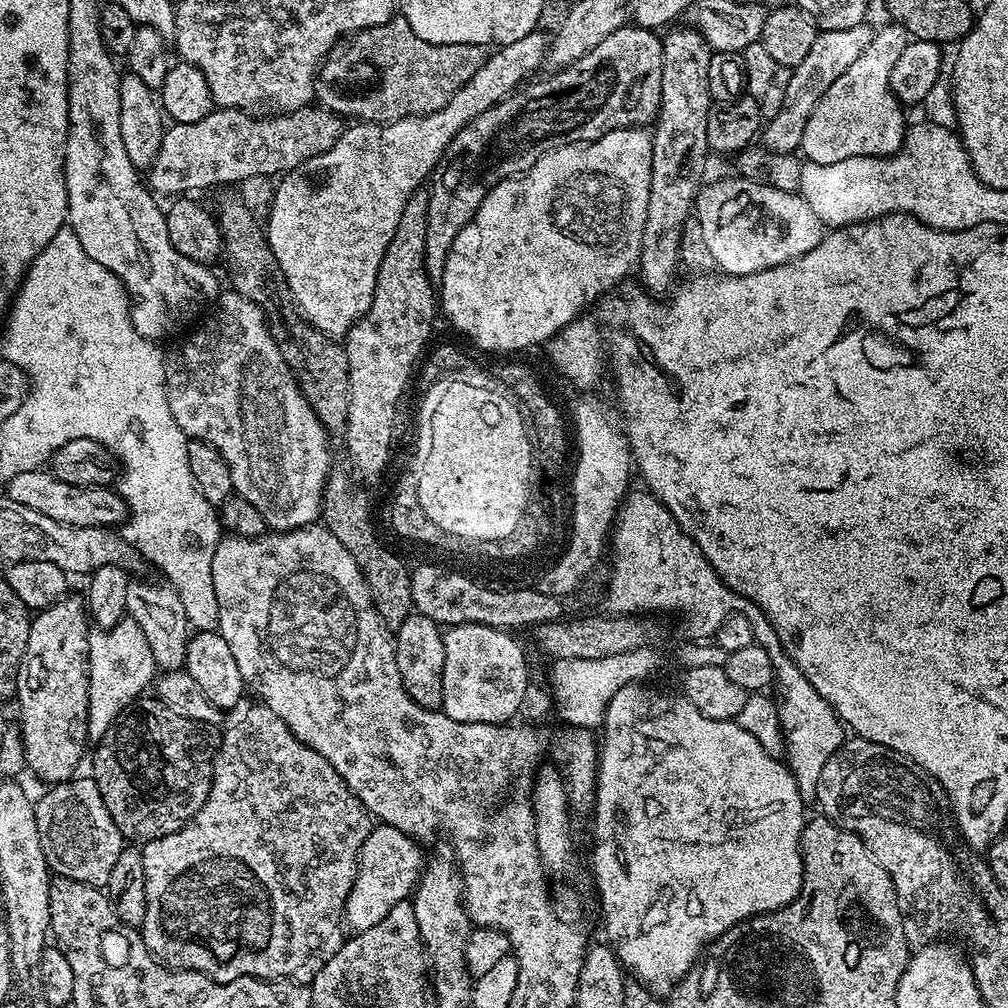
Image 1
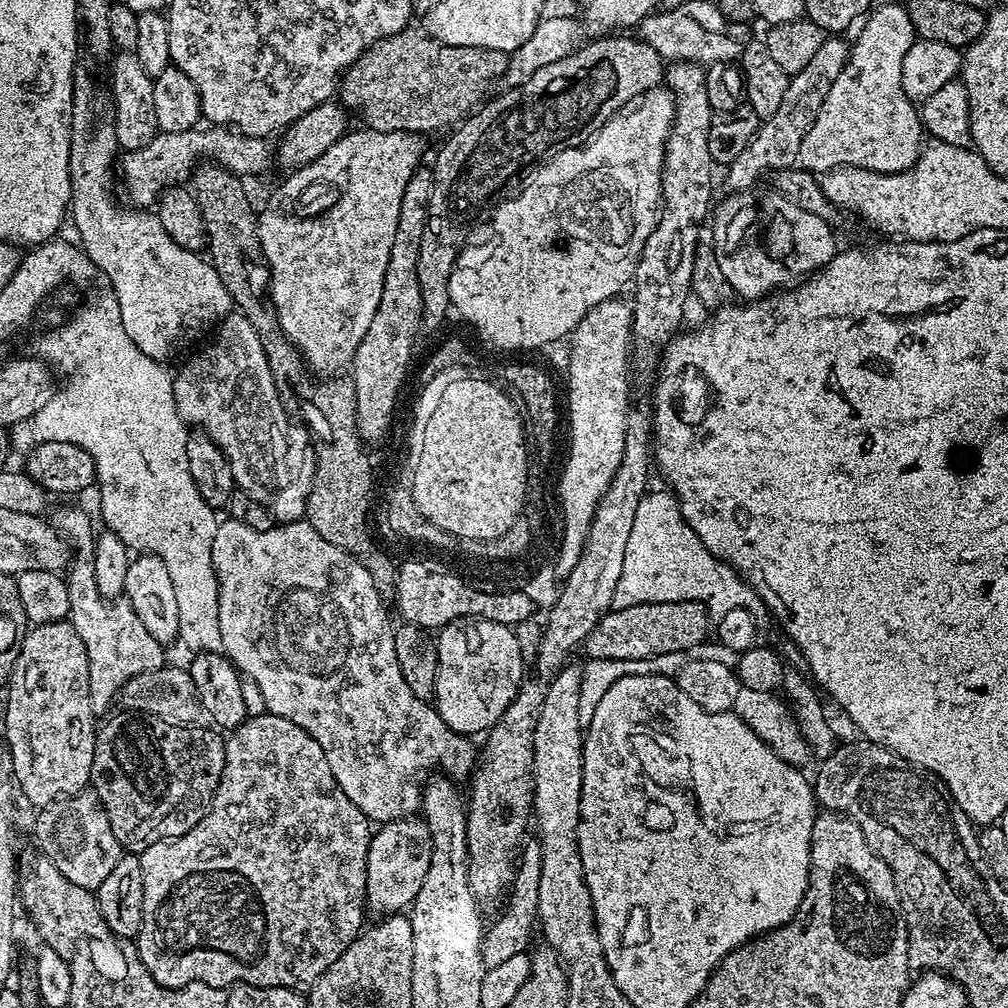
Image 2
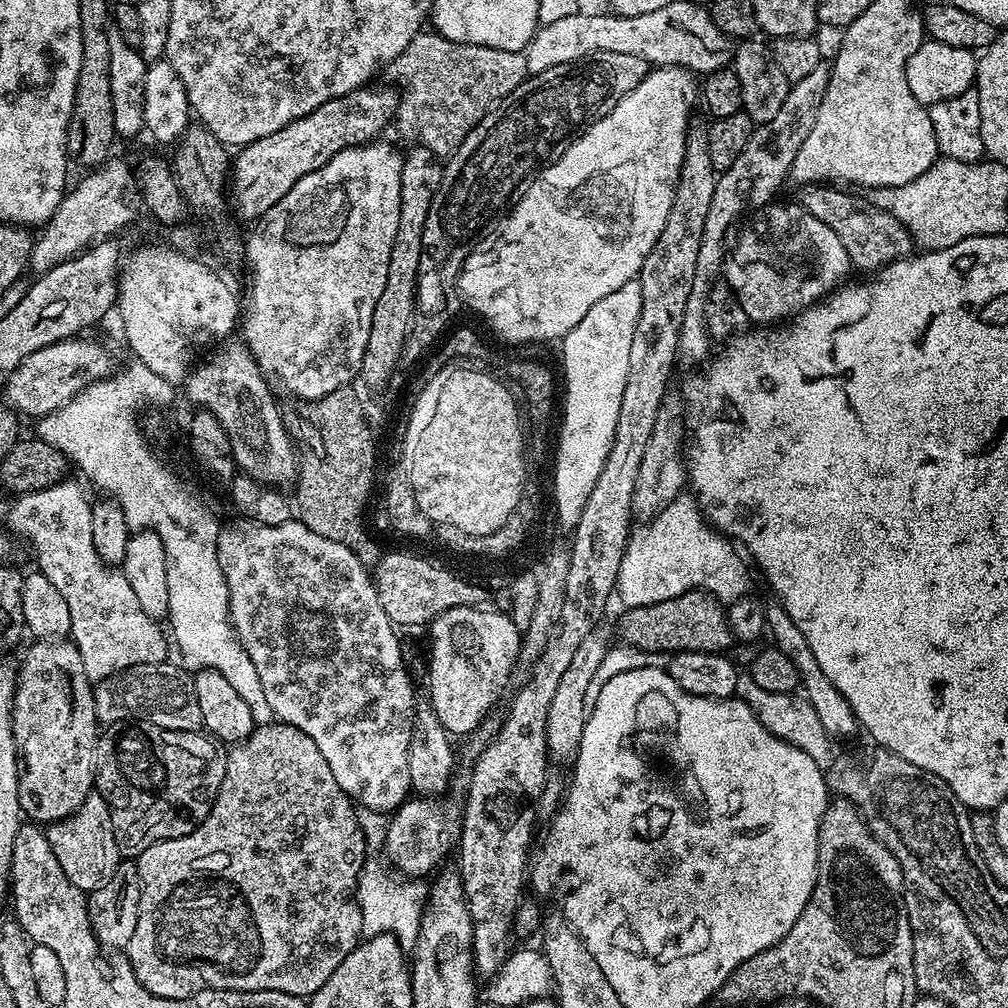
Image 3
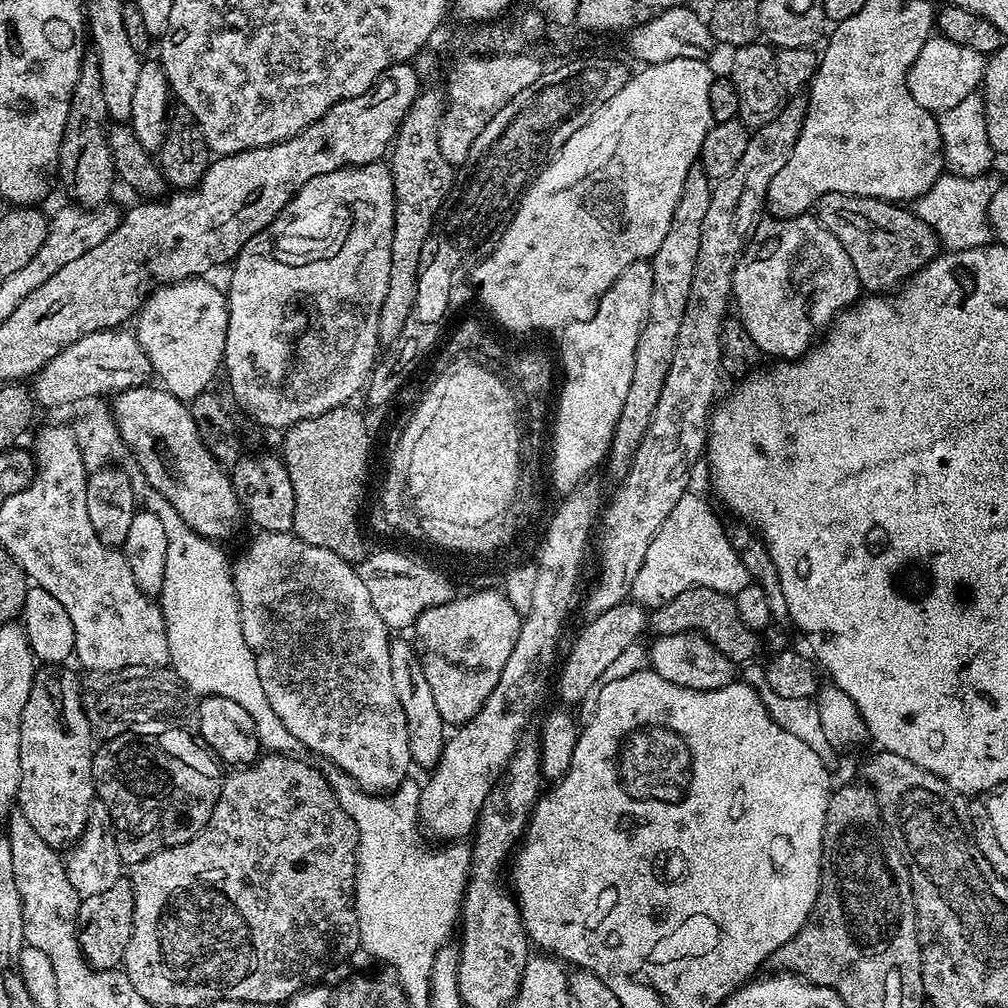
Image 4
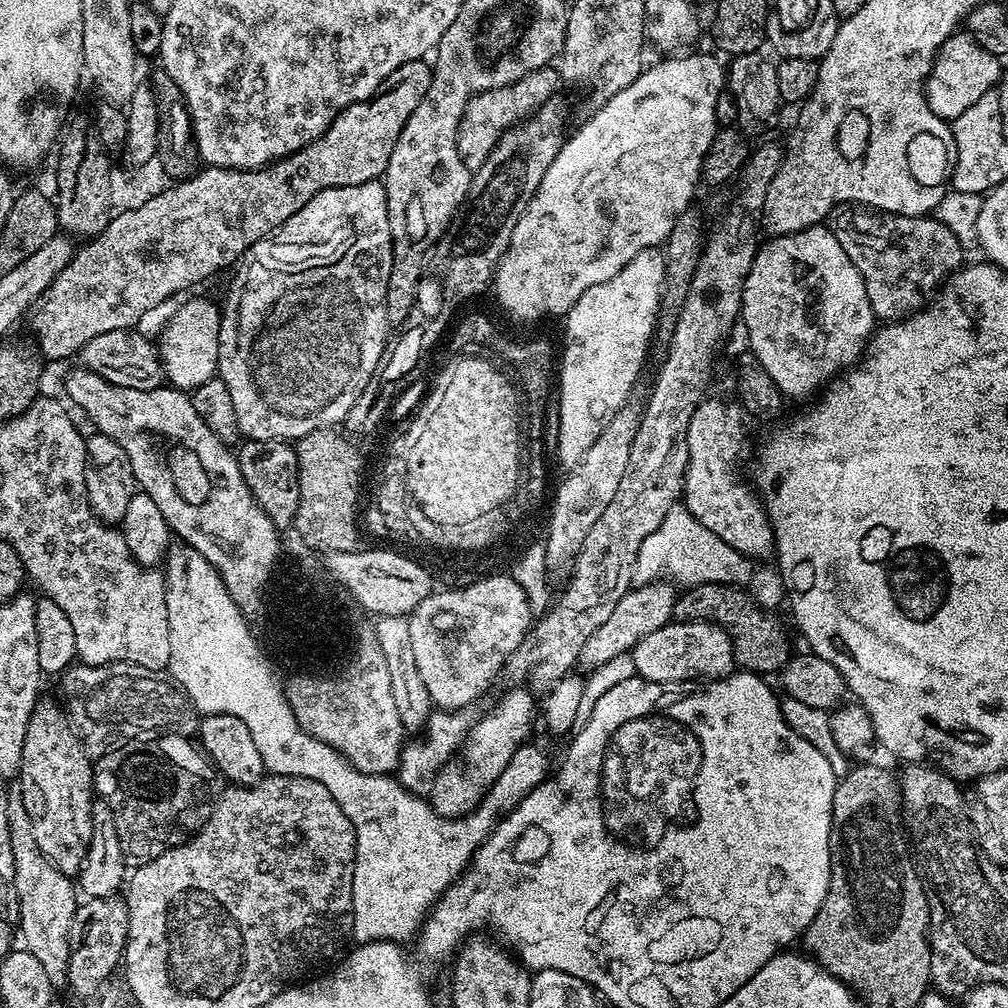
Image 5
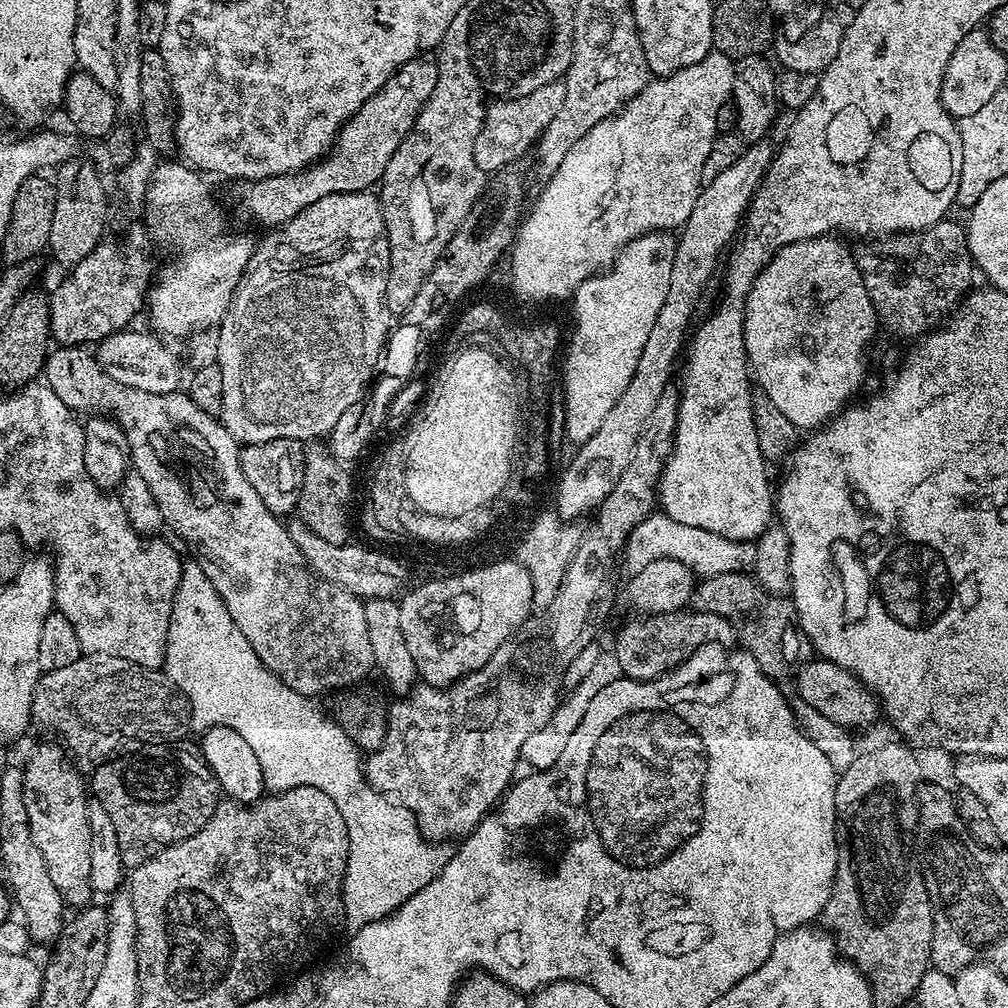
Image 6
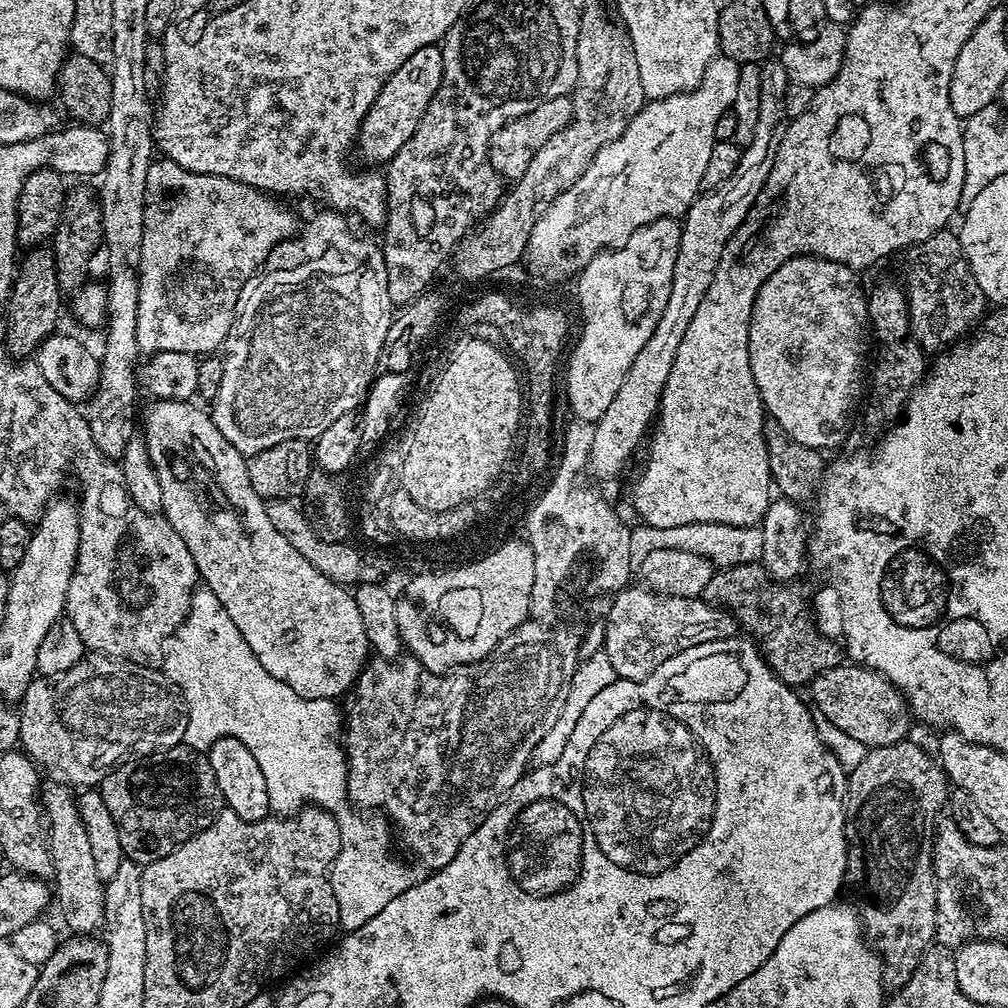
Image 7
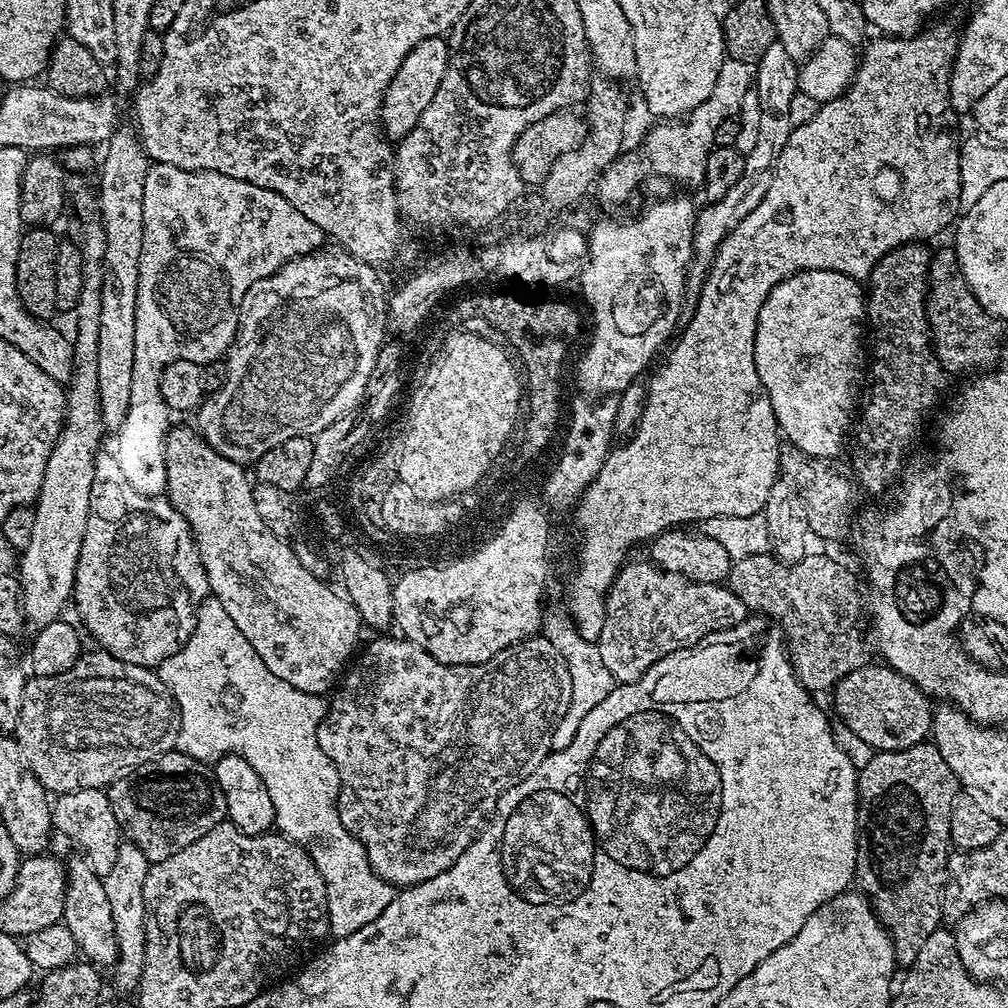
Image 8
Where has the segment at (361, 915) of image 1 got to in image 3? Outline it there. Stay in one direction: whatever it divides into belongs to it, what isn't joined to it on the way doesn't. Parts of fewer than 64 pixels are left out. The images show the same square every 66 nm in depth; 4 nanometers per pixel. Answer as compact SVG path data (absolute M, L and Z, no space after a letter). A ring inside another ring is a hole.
M409 798L393 813L386 830L382 852L385 857L392 856L392 860L390 859L391 867L400 876L405 878L424 878L427 872L433 871L432 873L435 873L437 871L436 863L447 854L451 846L453 849L453 842L459 841L460 829L461 825L457 821L455 824L448 817L447 810L440 805L440 802L432 798Z

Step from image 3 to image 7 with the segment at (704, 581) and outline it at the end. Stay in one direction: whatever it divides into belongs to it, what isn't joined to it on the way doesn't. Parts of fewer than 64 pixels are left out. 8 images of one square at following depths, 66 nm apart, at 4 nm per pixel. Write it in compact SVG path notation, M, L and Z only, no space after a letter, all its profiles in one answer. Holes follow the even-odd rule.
M640 522L631 529L629 558L639 566L653 550L690 550L690 554L704 556L717 569L743 564L755 564L762 558L762 530L759 526L726 526L714 522L694 522L686 526L650 526Z

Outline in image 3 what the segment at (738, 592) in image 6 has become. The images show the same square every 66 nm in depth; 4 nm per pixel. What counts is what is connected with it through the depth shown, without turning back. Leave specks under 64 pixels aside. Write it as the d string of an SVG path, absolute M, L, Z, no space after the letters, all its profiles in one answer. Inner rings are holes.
M701 588L678 594L678 598L666 602L654 602L650 606L627 609L620 620L620 636L629 648L641 648L644 652L659 654L668 652L719 652L727 653L734 644L728 625L725 605Z

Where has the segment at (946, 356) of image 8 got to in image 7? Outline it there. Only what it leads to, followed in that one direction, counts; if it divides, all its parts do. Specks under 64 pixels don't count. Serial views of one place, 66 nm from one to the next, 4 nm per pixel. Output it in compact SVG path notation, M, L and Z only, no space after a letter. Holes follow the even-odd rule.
M941 230L934 233L926 242L918 245L916 257L908 264L908 320L912 324L912 335L920 341L925 353L936 354L947 350L957 340L965 339L979 325L986 315L986 301L976 285L974 274L970 270L970 262L962 250L962 242L955 231Z

